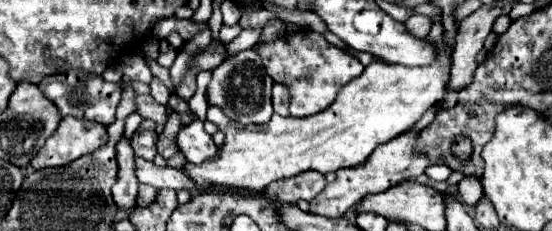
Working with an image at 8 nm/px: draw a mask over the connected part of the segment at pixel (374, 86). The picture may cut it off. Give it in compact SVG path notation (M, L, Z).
M432 24L426 40L434 44L434 64L408 68L386 64L384 60L372 60L358 78L350 80L338 92L332 106L314 116L282 118L274 114L268 124L242 126L228 120L220 108L210 106L208 120L224 132L224 144L218 148L218 156L202 164L182 164L186 176L196 182L196 190L190 194L202 194L208 188L220 186L236 192L262 192L270 182L290 178L306 170L328 174L340 168L364 164L376 146L408 132L422 118L422 114L438 104L446 94L452 54L444 40L442 24Z

